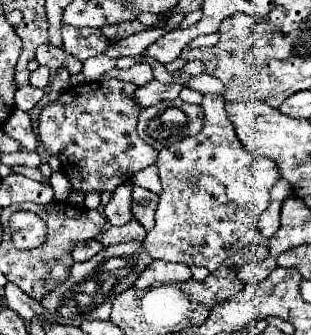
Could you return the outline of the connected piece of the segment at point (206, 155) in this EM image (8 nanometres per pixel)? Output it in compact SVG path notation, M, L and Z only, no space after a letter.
M221 96L203 98L205 124L199 134L183 138L181 142L163 148L159 152L159 176L161 176L161 200L155 212L155 228L145 236L145 248L157 260L165 262L183 262L187 266L203 266L209 272L215 272L227 258L237 254L249 244L261 242L259 218L269 206L269 190L281 180L277 164L271 158L253 158L241 146L233 124L225 114L225 100Z

